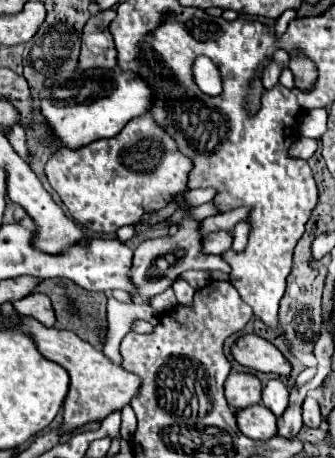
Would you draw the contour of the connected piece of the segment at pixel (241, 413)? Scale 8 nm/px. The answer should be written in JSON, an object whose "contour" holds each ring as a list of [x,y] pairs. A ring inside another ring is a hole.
{"contour":[[[262,404],[238,410],[236,424],[252,440],[270,440],[276,436],[276,416]]]}

